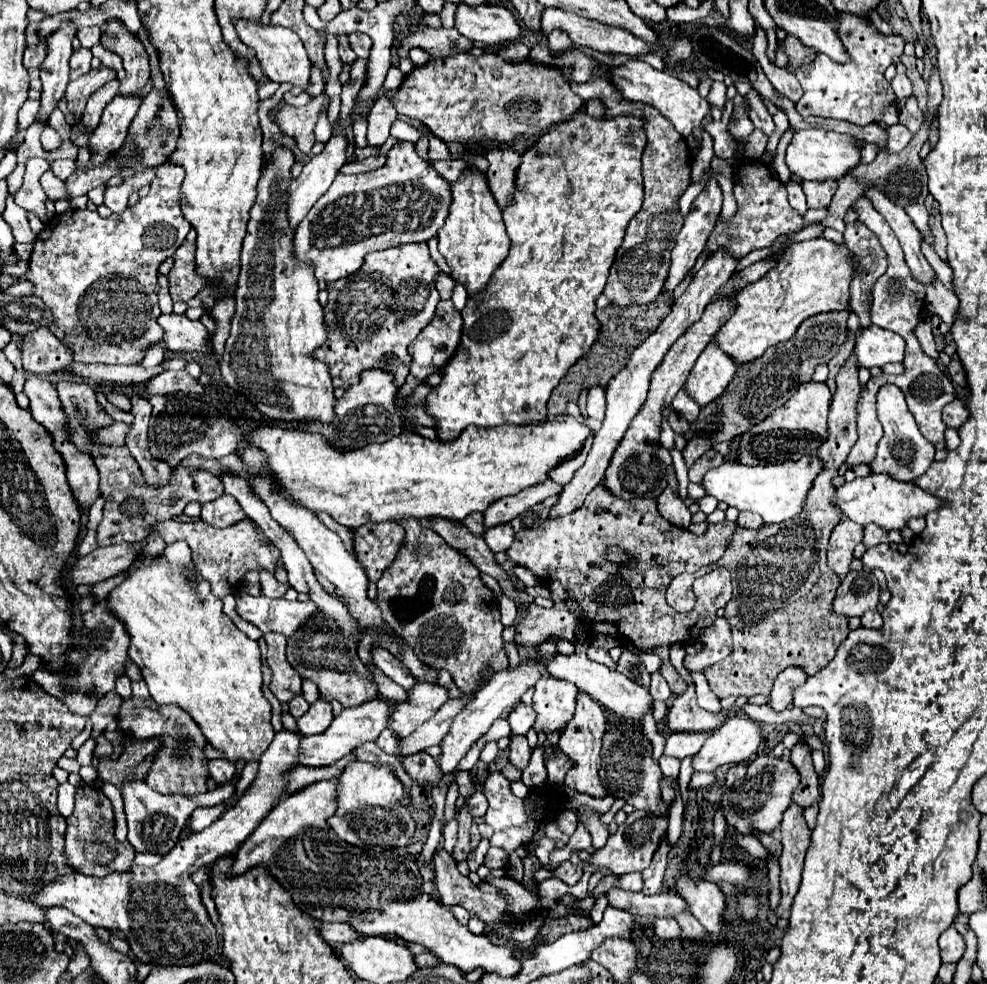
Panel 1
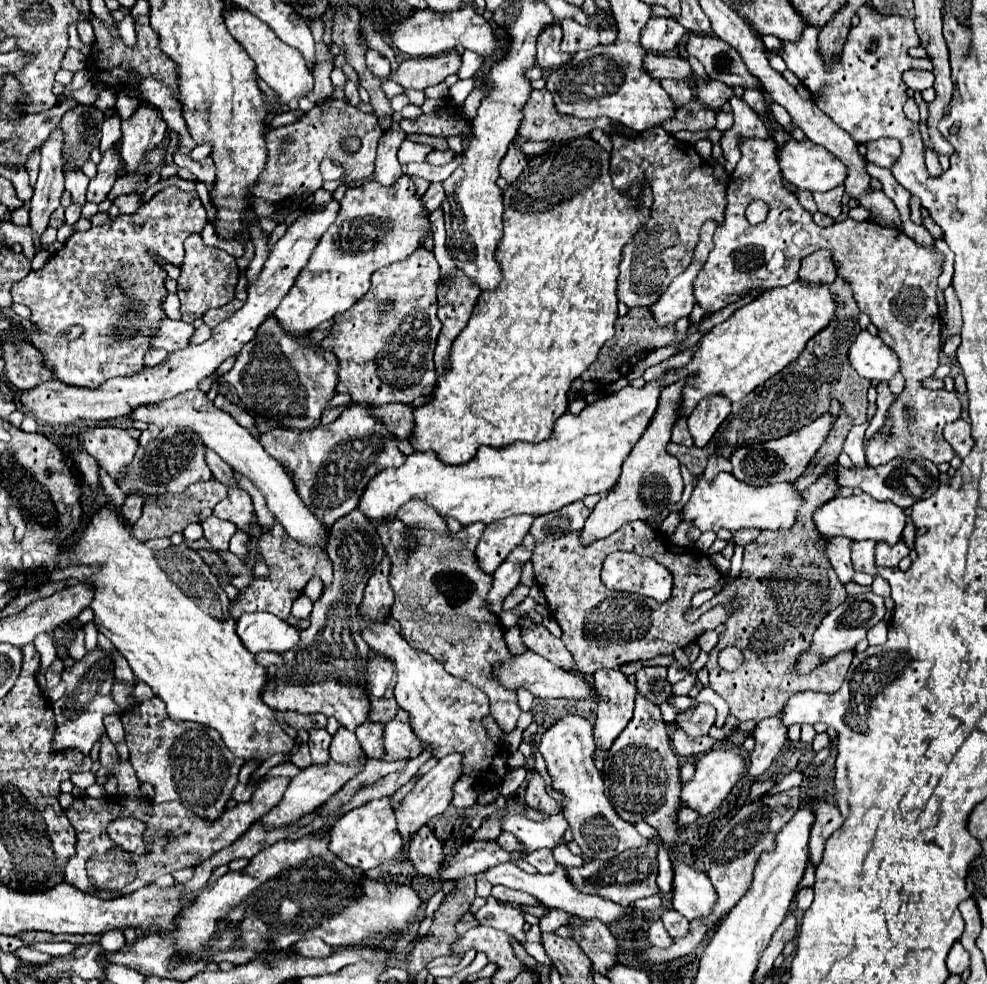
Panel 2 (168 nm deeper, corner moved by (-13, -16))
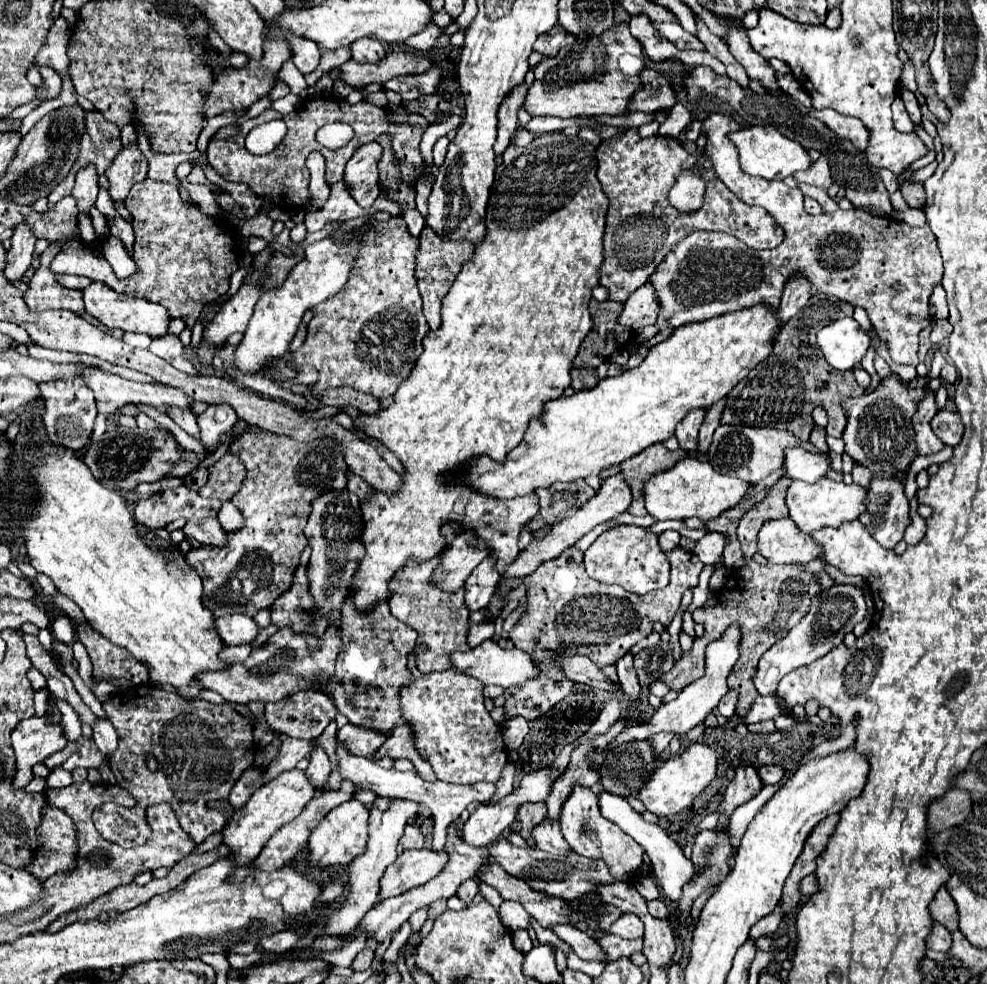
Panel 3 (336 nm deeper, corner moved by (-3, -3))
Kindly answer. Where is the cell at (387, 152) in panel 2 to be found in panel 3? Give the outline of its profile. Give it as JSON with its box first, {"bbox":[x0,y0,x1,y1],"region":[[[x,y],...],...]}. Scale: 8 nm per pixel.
{"bbox":[344,141,382,207],"region":[[[372,141],[352,155],[346,165],[344,181],[352,185],[352,197],[360,203],[360,207],[372,207],[376,197],[380,195],[378,187],[378,161],[382,157],[382,147]]]}

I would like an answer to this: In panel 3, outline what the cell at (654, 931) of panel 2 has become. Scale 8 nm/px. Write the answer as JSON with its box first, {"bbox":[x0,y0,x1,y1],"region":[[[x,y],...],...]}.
{"bbox":[608,913,644,939],"region":[[[624,913],[620,915],[620,919],[616,923],[612,923],[612,929],[608,929],[610,933],[616,933],[624,939],[638,939],[644,935],[644,923],[632,915],[632,913]]]}

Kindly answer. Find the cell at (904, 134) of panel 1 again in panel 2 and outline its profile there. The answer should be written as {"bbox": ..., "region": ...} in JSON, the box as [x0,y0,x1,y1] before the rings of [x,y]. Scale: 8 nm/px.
{"bbox":[864,138,900,168],"region":[[[882,138],[882,140],[866,142],[866,156],[864,158],[870,160],[872,164],[878,164],[882,168],[890,168],[898,156],[900,156],[898,140]]]}

